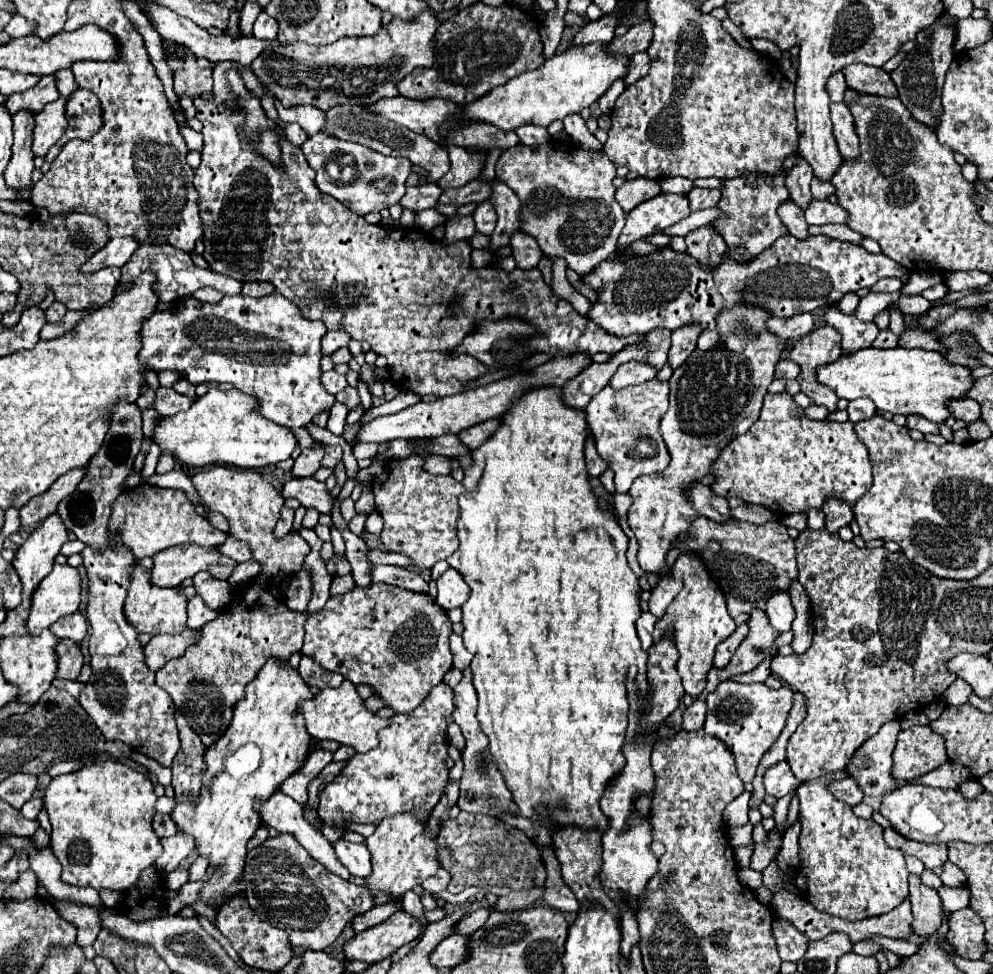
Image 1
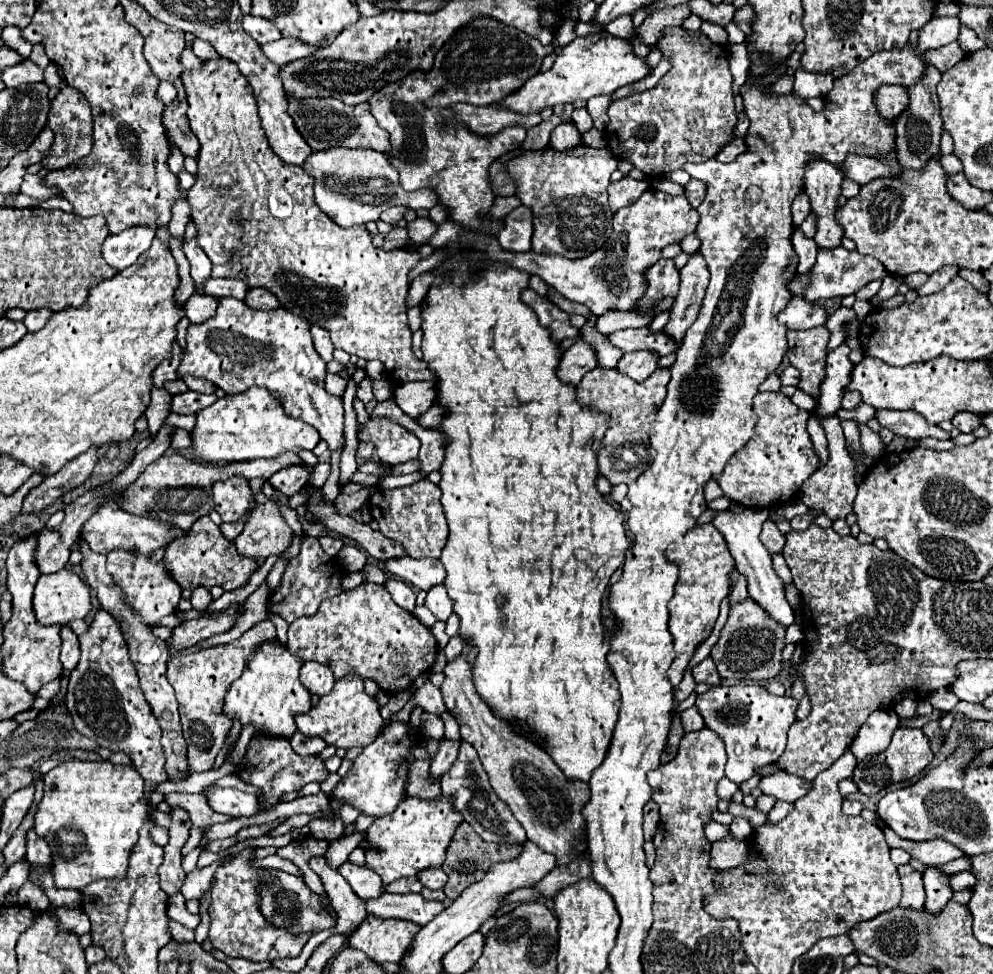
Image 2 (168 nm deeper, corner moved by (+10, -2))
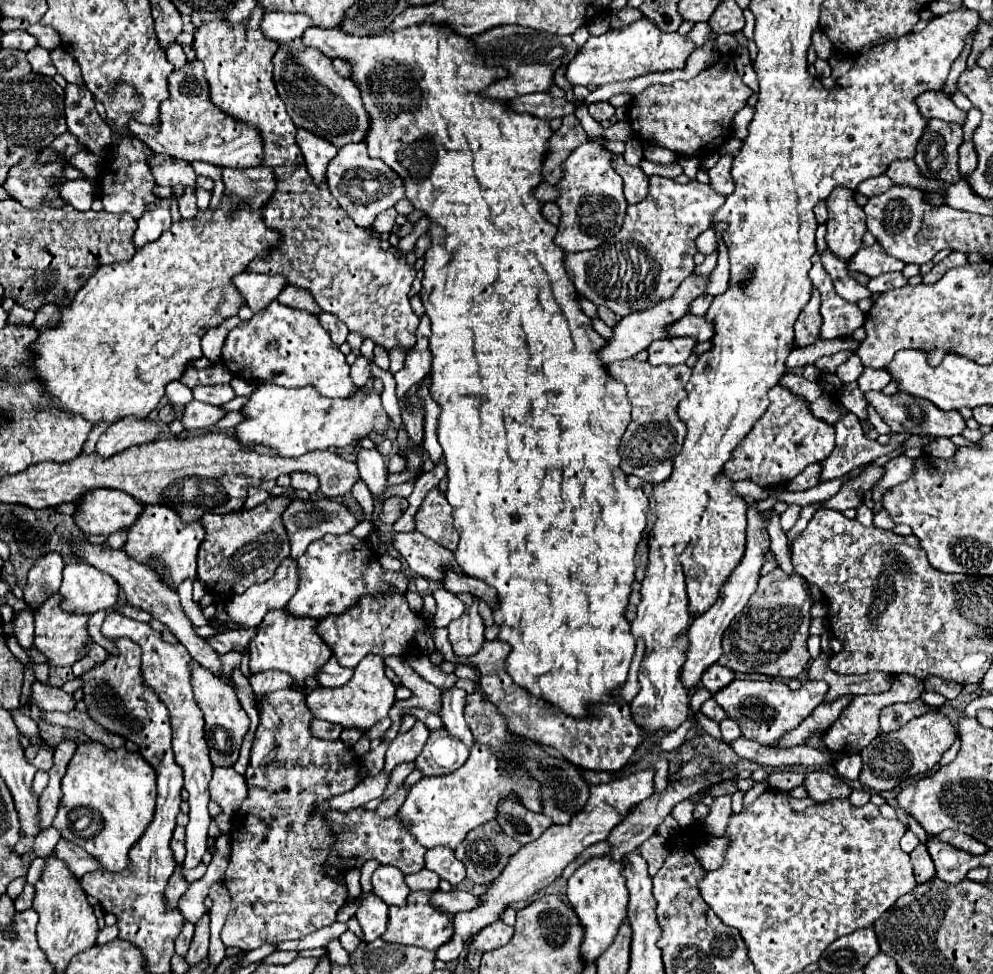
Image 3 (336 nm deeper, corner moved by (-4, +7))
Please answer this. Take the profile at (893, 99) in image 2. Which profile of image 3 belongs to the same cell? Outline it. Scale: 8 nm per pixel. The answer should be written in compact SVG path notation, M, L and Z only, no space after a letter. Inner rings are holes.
M928 90L928 92L922 92L914 102L918 104L918 110L922 112L924 118L942 118L946 122L964 124L966 112L958 110L944 92Z

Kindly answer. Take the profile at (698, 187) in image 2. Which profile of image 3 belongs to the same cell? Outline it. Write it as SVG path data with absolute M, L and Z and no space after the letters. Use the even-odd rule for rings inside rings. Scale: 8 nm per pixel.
M722 156L716 166L712 166L708 170L708 176L710 176L710 186L722 194L722 196L728 196L734 192L734 180L730 178L730 168L732 168L732 156Z

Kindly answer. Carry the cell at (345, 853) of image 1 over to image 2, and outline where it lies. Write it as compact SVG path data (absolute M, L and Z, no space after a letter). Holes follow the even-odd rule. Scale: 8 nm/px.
M346 861L338 871L350 883L350 887L354 889L354 893L360 899L364 899L364 901L376 899L382 893L382 879L372 869L358 867L358 865L352 865L350 861Z

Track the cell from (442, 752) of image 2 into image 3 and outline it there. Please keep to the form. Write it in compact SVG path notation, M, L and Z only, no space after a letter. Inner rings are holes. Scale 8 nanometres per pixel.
M456 688L442 692L442 722L448 734L460 738L466 748L474 746L474 738L470 734L470 728L466 726L464 720L464 710L462 710L462 698L466 698L466 692Z

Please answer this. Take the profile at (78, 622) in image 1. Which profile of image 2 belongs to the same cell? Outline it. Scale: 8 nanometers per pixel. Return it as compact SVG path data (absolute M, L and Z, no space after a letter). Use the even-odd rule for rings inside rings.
M68 625L62 627L60 631L62 635L62 653L60 653L60 661L64 665L66 671L72 671L80 659L80 647L78 647L78 637L72 633L72 629Z

